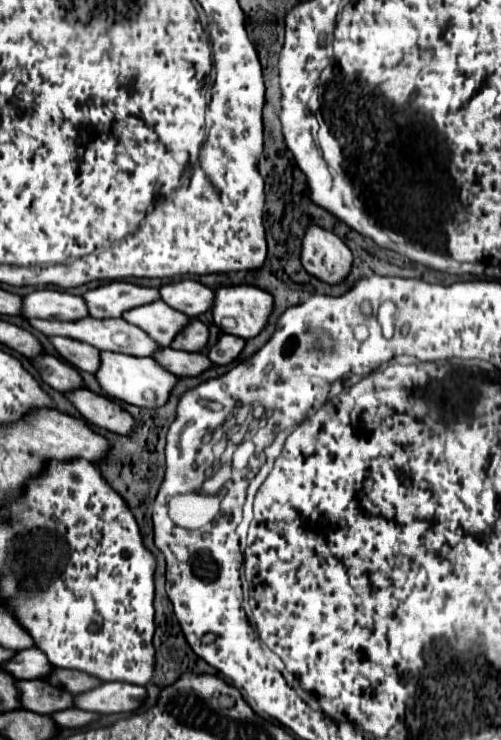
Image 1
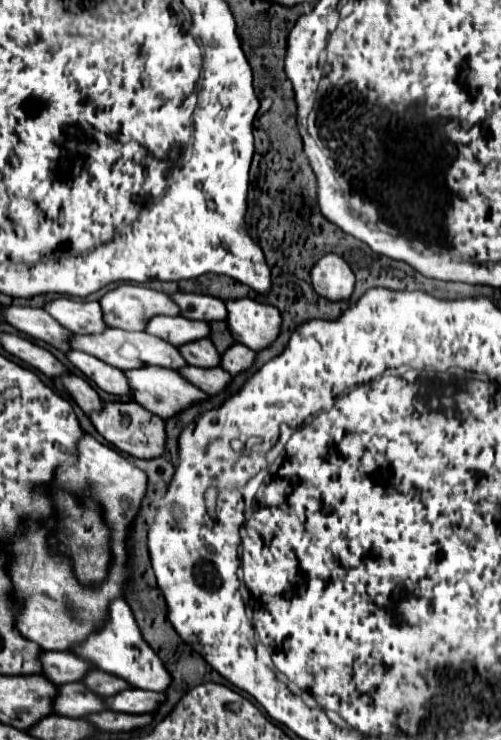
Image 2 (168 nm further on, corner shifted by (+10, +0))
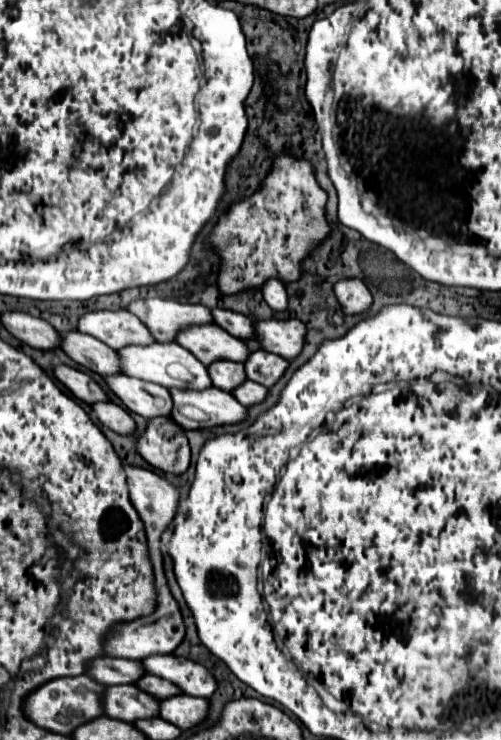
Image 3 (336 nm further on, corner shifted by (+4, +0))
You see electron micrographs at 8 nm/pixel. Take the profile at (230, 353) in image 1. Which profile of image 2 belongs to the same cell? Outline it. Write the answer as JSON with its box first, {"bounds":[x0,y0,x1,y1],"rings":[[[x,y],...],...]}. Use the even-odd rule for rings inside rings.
{"bounds":[220,344,256,376],"rings":[[[232,344],[220,356],[220,366],[222,366],[222,370],[226,370],[226,372],[230,372],[234,376],[234,374],[240,374],[246,368],[250,368],[254,356],[256,356],[256,352],[250,350],[248,346],[244,346],[244,344]]]}

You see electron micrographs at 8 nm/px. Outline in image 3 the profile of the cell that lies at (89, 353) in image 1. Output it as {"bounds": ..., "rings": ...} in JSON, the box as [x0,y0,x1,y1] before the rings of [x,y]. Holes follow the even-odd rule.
{"bounds":[106,376,174,420],"rings":[[[110,376],[106,378],[106,382],[128,410],[144,416],[146,420],[156,416],[170,418],[170,410],[174,404],[170,392],[164,386],[130,376]]]}

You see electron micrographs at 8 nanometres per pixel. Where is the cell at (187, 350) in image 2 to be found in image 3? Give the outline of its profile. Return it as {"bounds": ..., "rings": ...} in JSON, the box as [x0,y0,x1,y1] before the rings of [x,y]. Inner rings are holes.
{"bounds":[208,362,246,390],"rings":[[[214,362],[208,366],[210,378],[216,388],[220,390],[234,390],[234,386],[240,386],[240,382],[246,382],[244,366],[238,362]]]}

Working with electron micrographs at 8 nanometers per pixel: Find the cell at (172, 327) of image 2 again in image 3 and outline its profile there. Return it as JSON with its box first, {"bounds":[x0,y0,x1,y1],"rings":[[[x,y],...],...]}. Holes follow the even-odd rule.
{"bounds":[178,324,250,366],"rings":[[[216,324],[190,326],[182,330],[178,334],[178,344],[190,350],[204,366],[210,366],[210,362],[220,360],[246,362],[246,358],[250,356],[250,348],[244,340],[234,338]]]}

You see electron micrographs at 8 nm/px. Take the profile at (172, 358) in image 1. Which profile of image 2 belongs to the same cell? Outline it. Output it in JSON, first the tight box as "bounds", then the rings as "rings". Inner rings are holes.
{"bounds":[178,364,232,394],"rings":[[[186,364],[178,372],[180,372],[182,378],[186,378],[190,384],[194,384],[196,388],[200,388],[206,394],[218,394],[220,390],[226,388],[226,384],[232,378],[220,366],[216,366],[216,368],[196,368],[196,366]]]}

